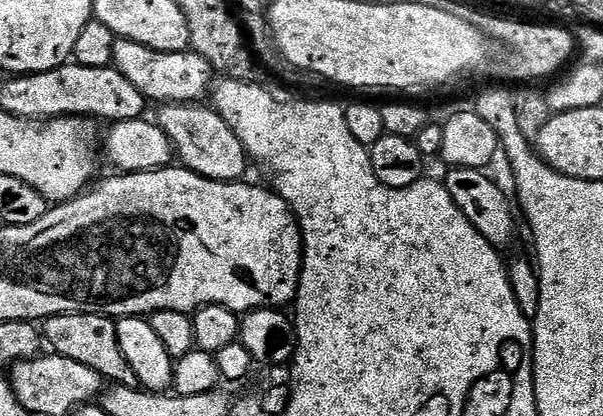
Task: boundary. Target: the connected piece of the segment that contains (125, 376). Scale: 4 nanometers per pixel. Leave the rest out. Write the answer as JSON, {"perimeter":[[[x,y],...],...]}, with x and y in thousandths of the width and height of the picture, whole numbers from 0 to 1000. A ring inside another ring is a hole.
{"perimeter":[[[158,752],[88,757],[66,779],[65,793],[86,851],[118,858],[118,868],[131,868],[131,877],[158,887],[158,897],[164,897],[169,913],[182,923],[201,921],[206,930],[229,928],[217,877],[211,877],[211,858],[204,858],[204,839],[197,839],[192,764]]]}

